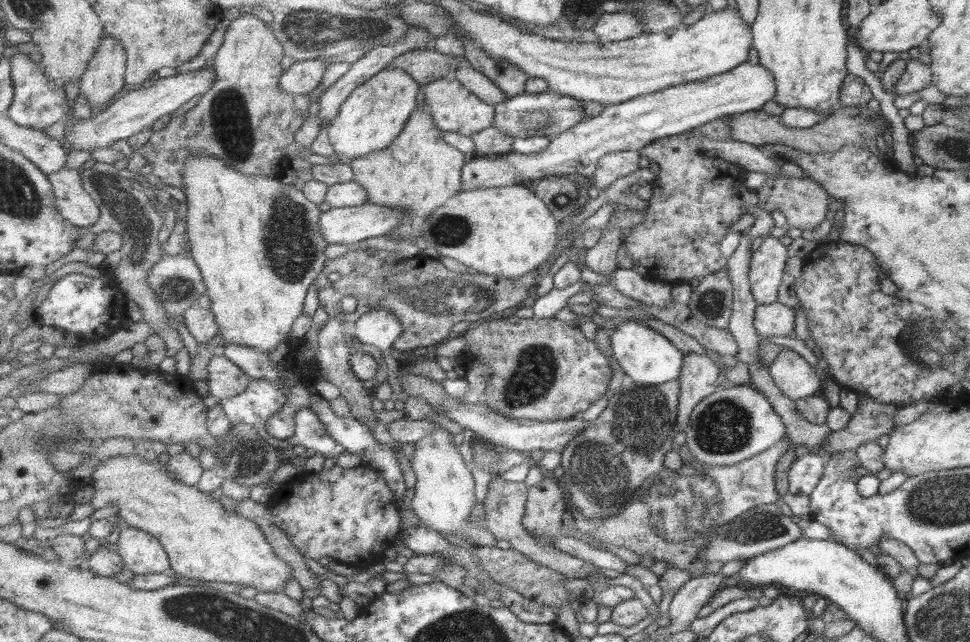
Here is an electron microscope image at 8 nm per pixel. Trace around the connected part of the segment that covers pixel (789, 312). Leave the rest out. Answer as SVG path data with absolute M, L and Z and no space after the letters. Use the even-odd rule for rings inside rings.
M778 301L756 307L753 325L760 338L790 337L794 331L795 311Z

